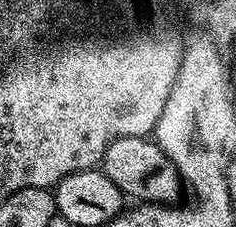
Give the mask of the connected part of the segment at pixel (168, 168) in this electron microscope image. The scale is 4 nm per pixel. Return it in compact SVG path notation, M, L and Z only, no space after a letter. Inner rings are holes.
M125 136L105 148L101 169L113 184L128 199L136 198L139 204L175 204L180 201L179 193L185 190L185 183L179 176L179 169L171 163L169 156L150 137Z

